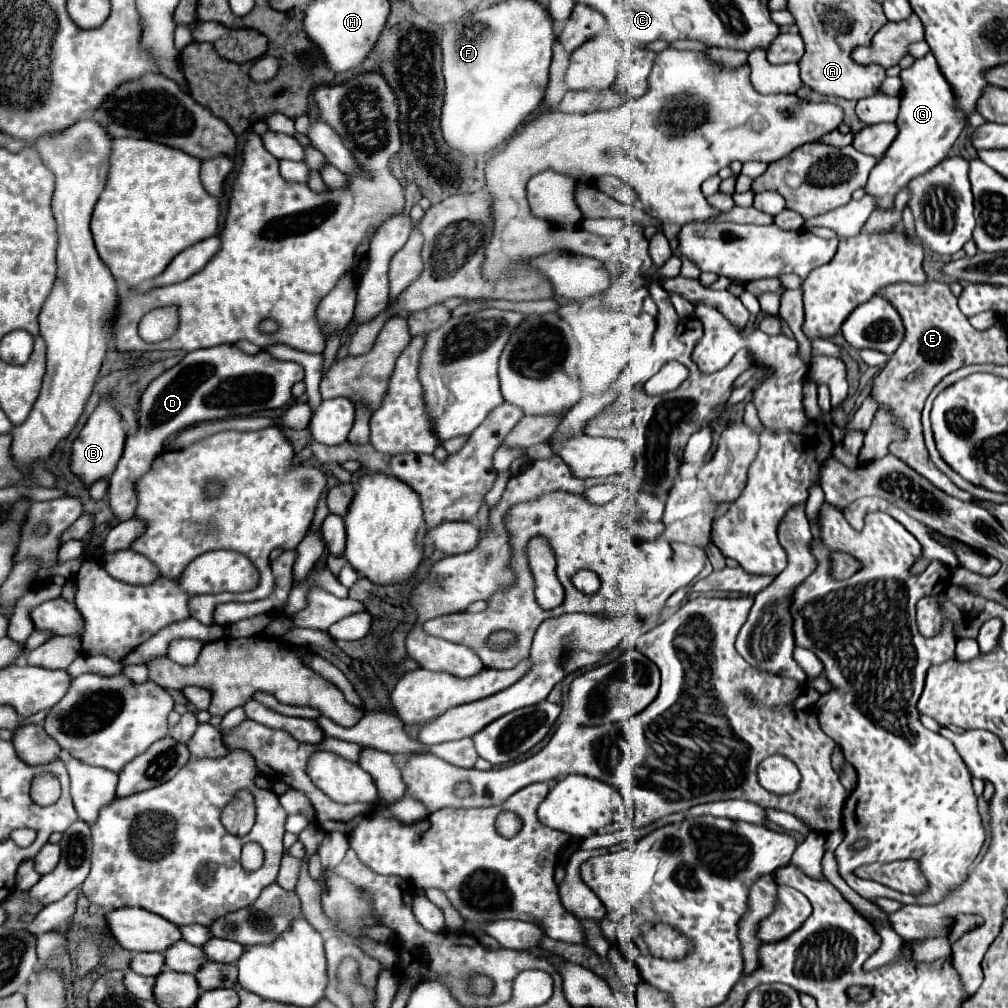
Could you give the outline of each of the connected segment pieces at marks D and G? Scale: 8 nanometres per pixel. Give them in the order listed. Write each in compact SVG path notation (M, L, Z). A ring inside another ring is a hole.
M216 345L210 349L198 349L188 353L180 363L158 375L142 391L136 417L138 431L126 437L122 457L116 471L108 481L110 511L122 521L131 519L136 509L134 483L142 477L156 455L162 453L162 445L168 437L178 435L186 427L204 421L218 421L238 415L256 413L262 409L284 407L292 399L292 385L304 379L304 367L294 361L282 361L270 353L248 355L236 345Z
M932 53L916 59L912 67L901 70L900 77L903 82L903 94L900 96L904 95L900 115L896 119L900 131L894 145L890 145L886 155L872 169L870 179L864 187L866 195L872 195L876 199L876 209L882 211L894 209L894 197L906 187L906 183L910 183L918 175L928 173L932 167L936 167L936 163L946 159L950 147L964 129L964 119L954 109L954 93Z

